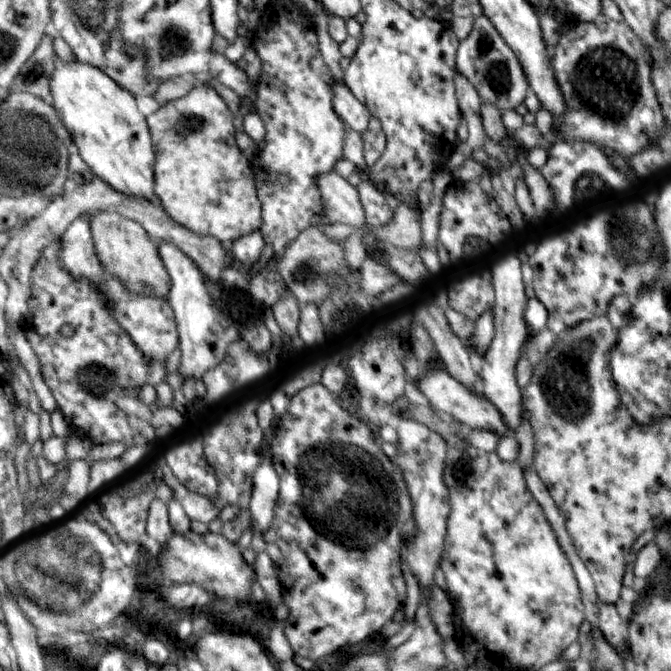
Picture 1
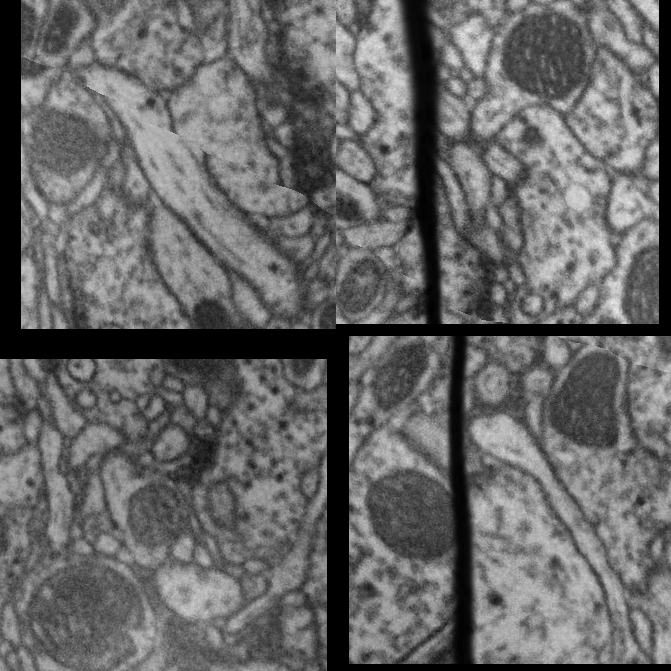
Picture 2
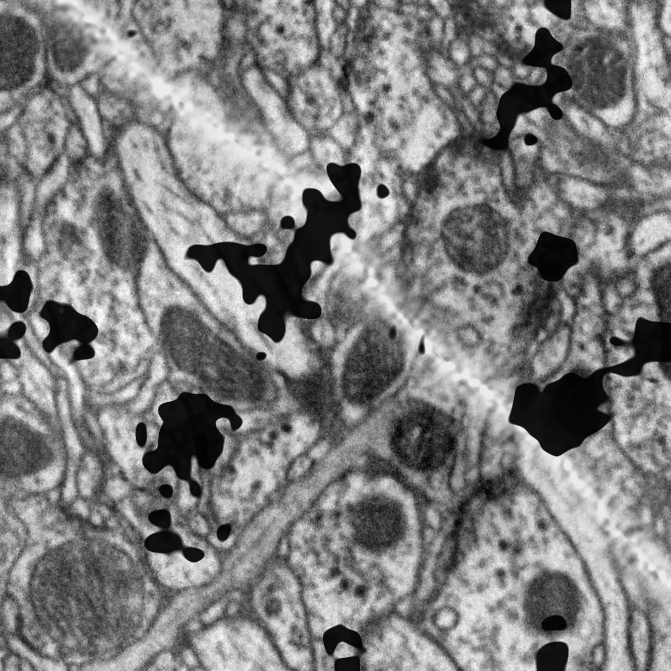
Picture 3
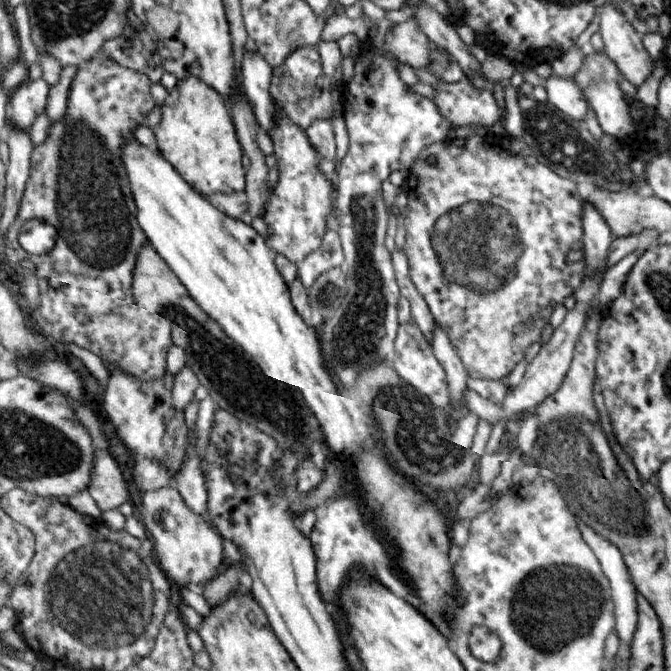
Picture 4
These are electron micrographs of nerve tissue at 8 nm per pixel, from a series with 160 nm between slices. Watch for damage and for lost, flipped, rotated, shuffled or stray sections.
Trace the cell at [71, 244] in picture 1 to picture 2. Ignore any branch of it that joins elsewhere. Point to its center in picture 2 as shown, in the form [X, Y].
[137, 189]

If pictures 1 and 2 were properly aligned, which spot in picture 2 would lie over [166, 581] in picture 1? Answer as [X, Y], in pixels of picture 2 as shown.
[194, 627]

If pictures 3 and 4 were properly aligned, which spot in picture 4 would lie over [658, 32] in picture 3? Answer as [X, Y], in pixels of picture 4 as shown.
[649, 33]

